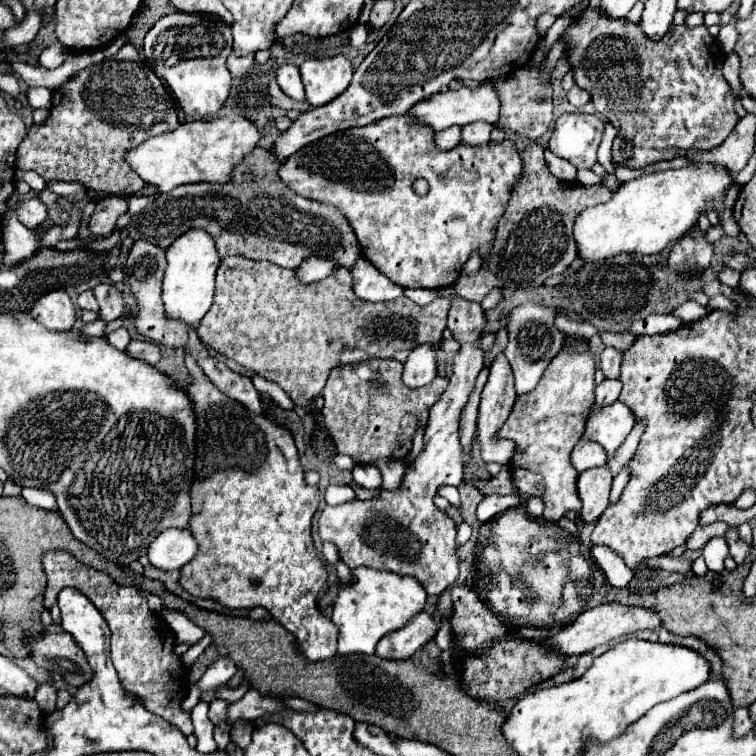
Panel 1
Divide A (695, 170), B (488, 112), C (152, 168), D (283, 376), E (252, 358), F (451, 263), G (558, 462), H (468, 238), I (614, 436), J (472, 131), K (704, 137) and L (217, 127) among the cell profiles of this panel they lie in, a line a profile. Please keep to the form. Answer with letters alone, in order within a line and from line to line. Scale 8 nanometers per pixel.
A
B
C L
D E
F H
G
I
J
K

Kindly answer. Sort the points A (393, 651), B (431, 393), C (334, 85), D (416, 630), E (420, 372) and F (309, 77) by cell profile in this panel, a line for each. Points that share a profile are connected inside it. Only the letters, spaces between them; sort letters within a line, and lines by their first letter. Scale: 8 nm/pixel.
A D
B
C F
E

